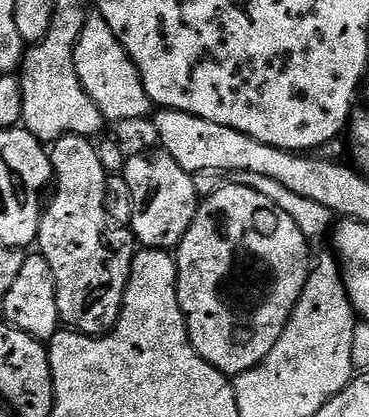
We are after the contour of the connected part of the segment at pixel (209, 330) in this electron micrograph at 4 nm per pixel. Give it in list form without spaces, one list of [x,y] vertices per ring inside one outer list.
[[[223,184],[214,194],[205,198],[199,204],[196,215],[176,250],[178,298],[180,299],[180,307],[188,327],[188,335],[190,336],[192,347],[208,364],[216,367],[224,374],[237,375],[256,368],[266,358],[268,351],[272,351],[272,347],[276,347],[276,339],[280,339],[280,335],[284,335],[284,327],[288,323],[288,319],[292,315],[292,311],[296,307],[296,303],[310,278],[310,270],[312,268],[310,245],[311,242],[304,235],[304,231],[300,231],[300,227],[296,227],[296,219],[292,219],[292,215],[288,215],[288,211],[284,211],[276,202],[268,199],[268,195],[260,195],[260,191],[252,191],[248,186]]]

